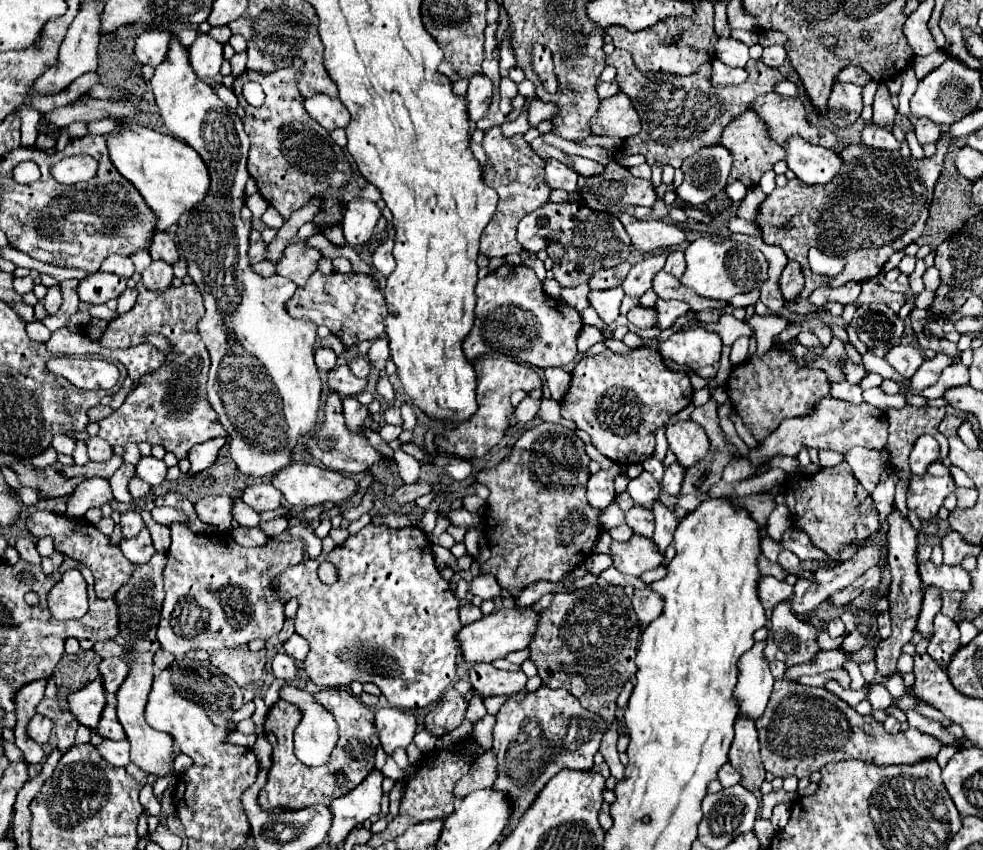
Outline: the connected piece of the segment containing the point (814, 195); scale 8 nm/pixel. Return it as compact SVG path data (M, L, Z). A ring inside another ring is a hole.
M940 137L936 143L936 155L922 161L906 161L898 151L888 153L880 149L868 149L866 145L848 145L838 151L844 157L844 169L836 181L826 185L804 185L800 181L790 181L786 187L776 187L766 197L766 201L760 205L760 215L756 221L764 231L762 239L768 245L782 247L788 259L802 263L802 273L806 277L802 295L796 301L786 301L786 307L792 313L810 315L814 311L822 311L808 301L808 295L824 281L828 281L832 287L840 287L848 281L868 281L882 271L884 263L894 251L904 249L908 243L922 235L948 143L948 137ZM786 221L794 225L790 231L782 229ZM810 247L820 247L826 253L844 255L846 269L836 277L822 277L812 273L808 267Z

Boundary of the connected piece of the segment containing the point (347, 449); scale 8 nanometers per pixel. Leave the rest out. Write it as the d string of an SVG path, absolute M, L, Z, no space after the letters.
M332 393L326 401L326 407L324 407L324 421L318 425L318 429L312 433L312 437L306 437L304 443L308 445L310 453L320 461L324 463L324 467L328 469L334 469L334 471L340 471L340 473L362 473L366 471L368 467L372 465L378 465L378 463L384 463L386 459L376 451L372 449L372 445L368 445L368 441L360 435L360 433L350 433L344 425L344 415L342 415L342 401L336 393Z

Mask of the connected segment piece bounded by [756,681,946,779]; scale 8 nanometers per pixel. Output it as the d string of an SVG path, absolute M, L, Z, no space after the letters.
M798 681L774 683L768 709L764 711L764 717L756 721L756 729L764 767L774 777L810 777L810 773L820 771L824 765L842 759L860 759L876 765L914 765L926 759L936 759L938 751L946 747L940 739L922 733L916 727L890 735L872 715L864 717L834 693Z

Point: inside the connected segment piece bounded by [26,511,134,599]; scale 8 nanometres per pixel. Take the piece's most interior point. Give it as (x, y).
(80, 540)

